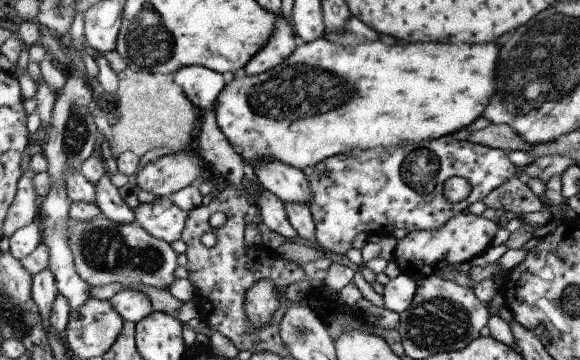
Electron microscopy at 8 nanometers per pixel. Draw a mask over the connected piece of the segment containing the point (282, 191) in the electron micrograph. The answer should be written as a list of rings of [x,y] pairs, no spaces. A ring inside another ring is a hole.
[[[261,161],[254,169],[255,177],[265,191],[273,193],[281,203],[303,203],[309,207],[311,191],[301,170],[281,161]]]

